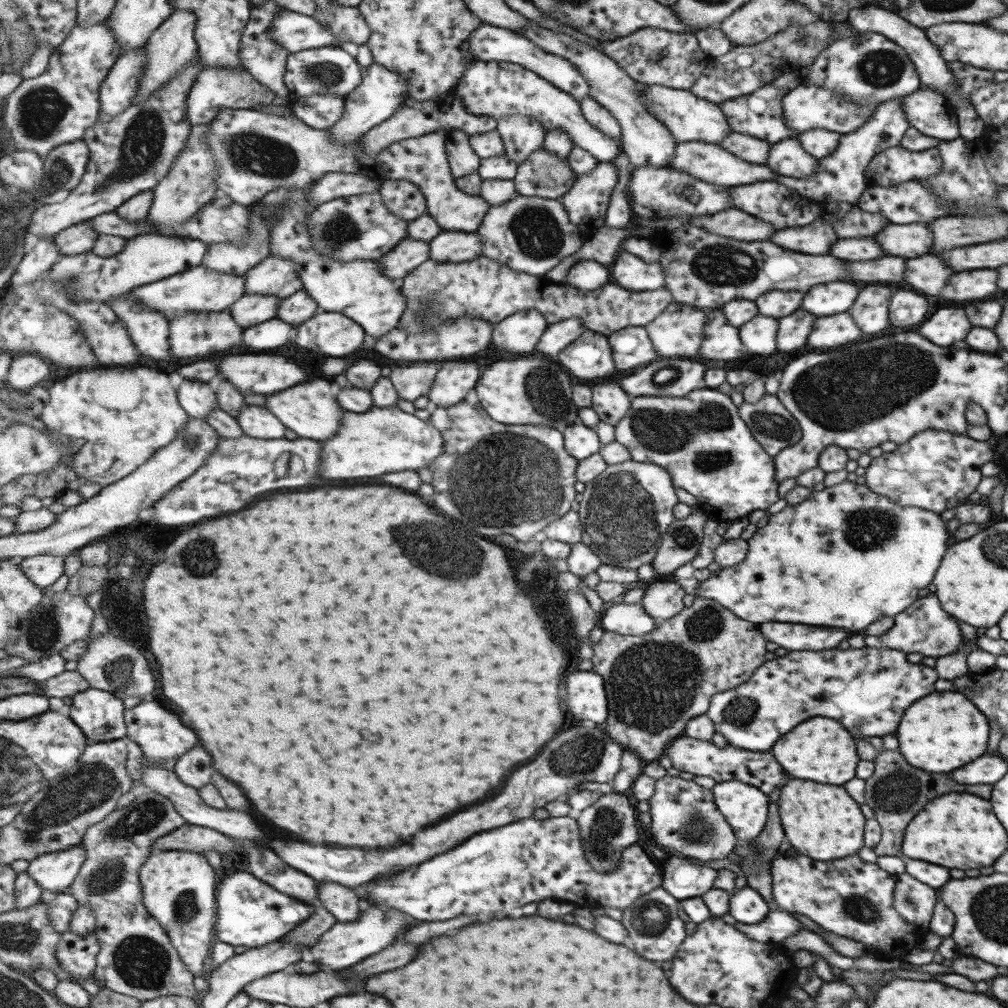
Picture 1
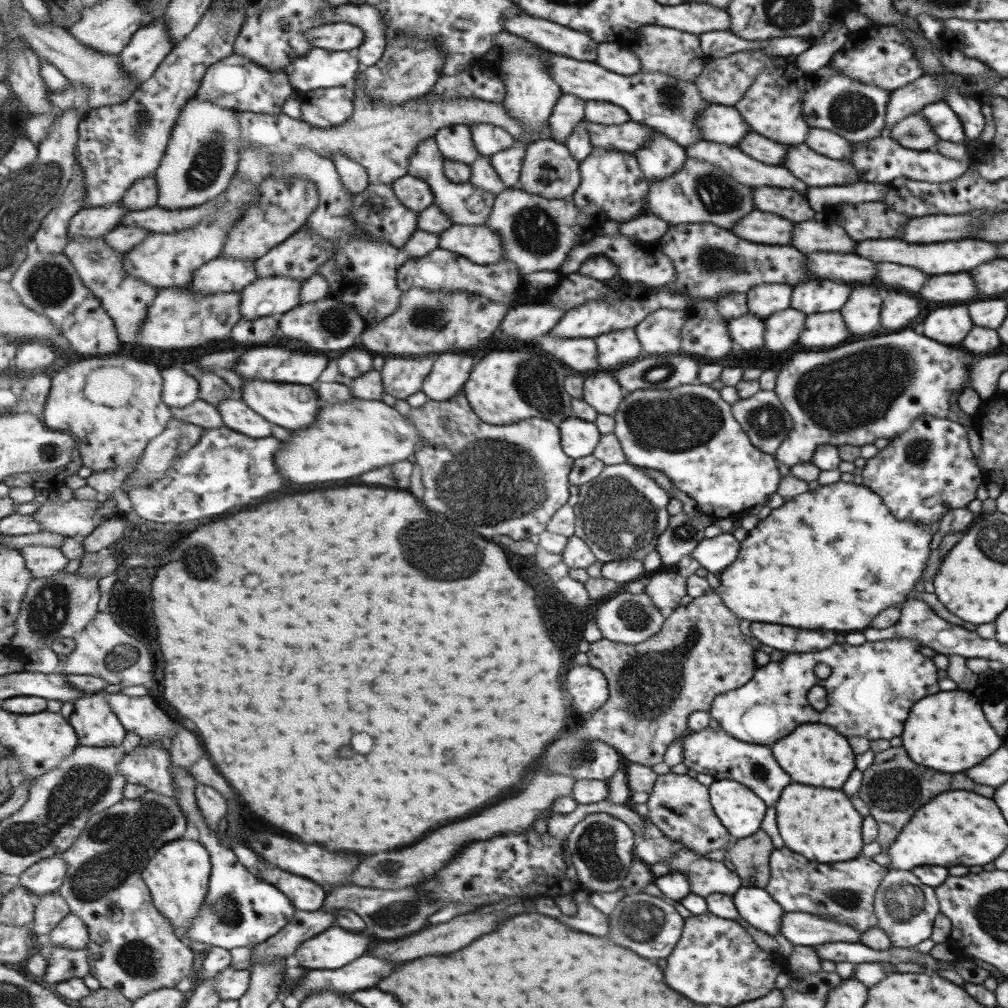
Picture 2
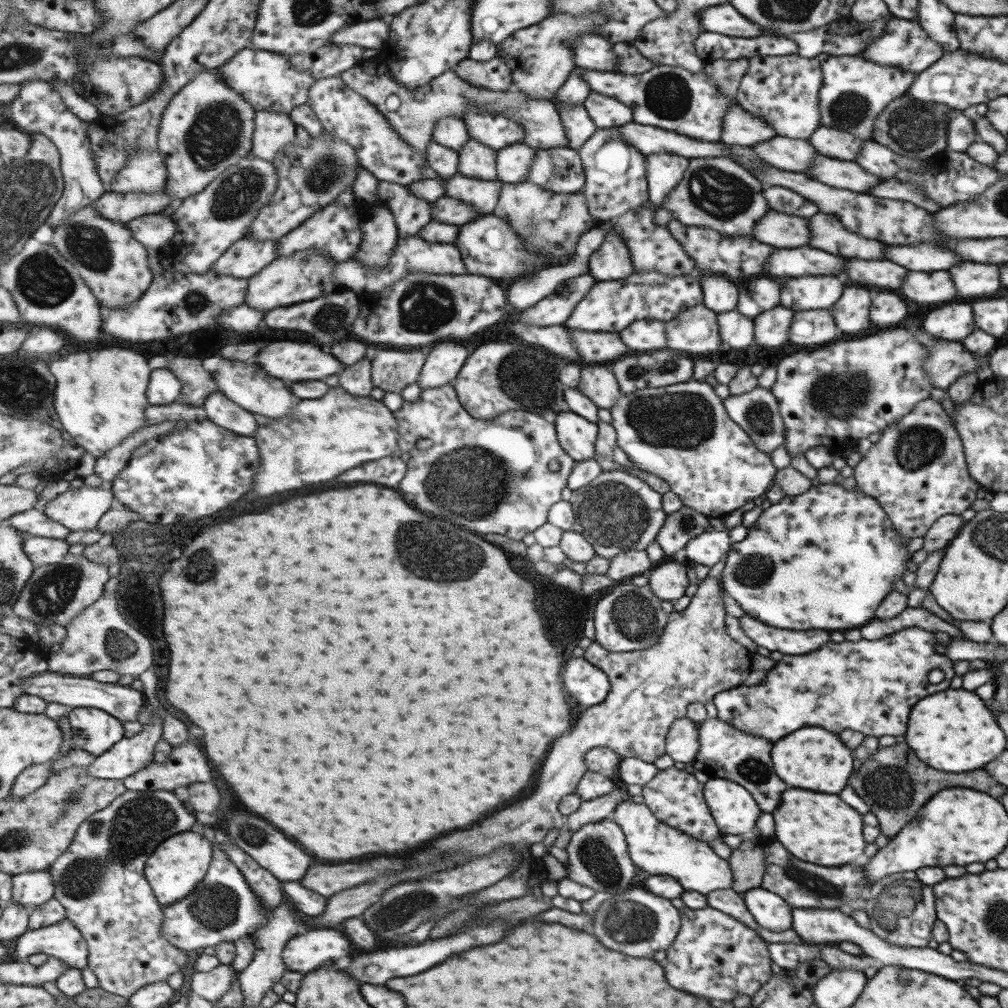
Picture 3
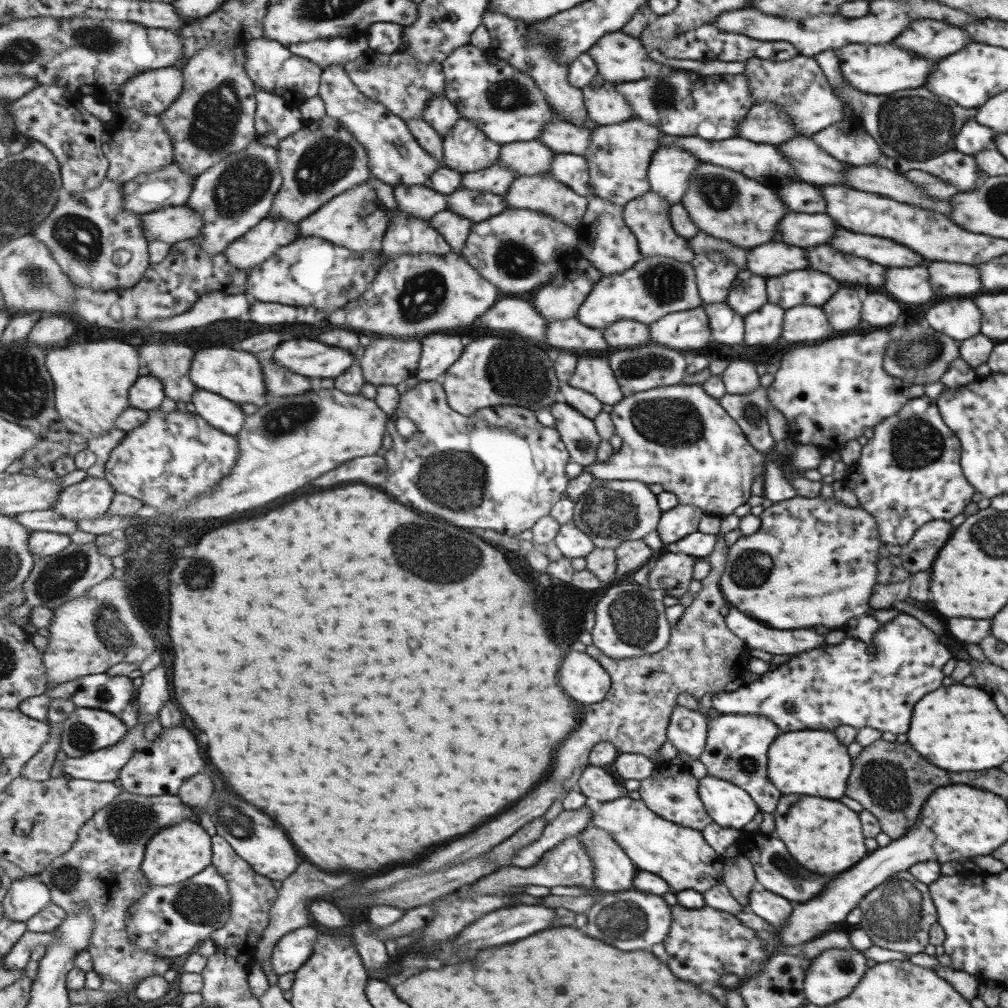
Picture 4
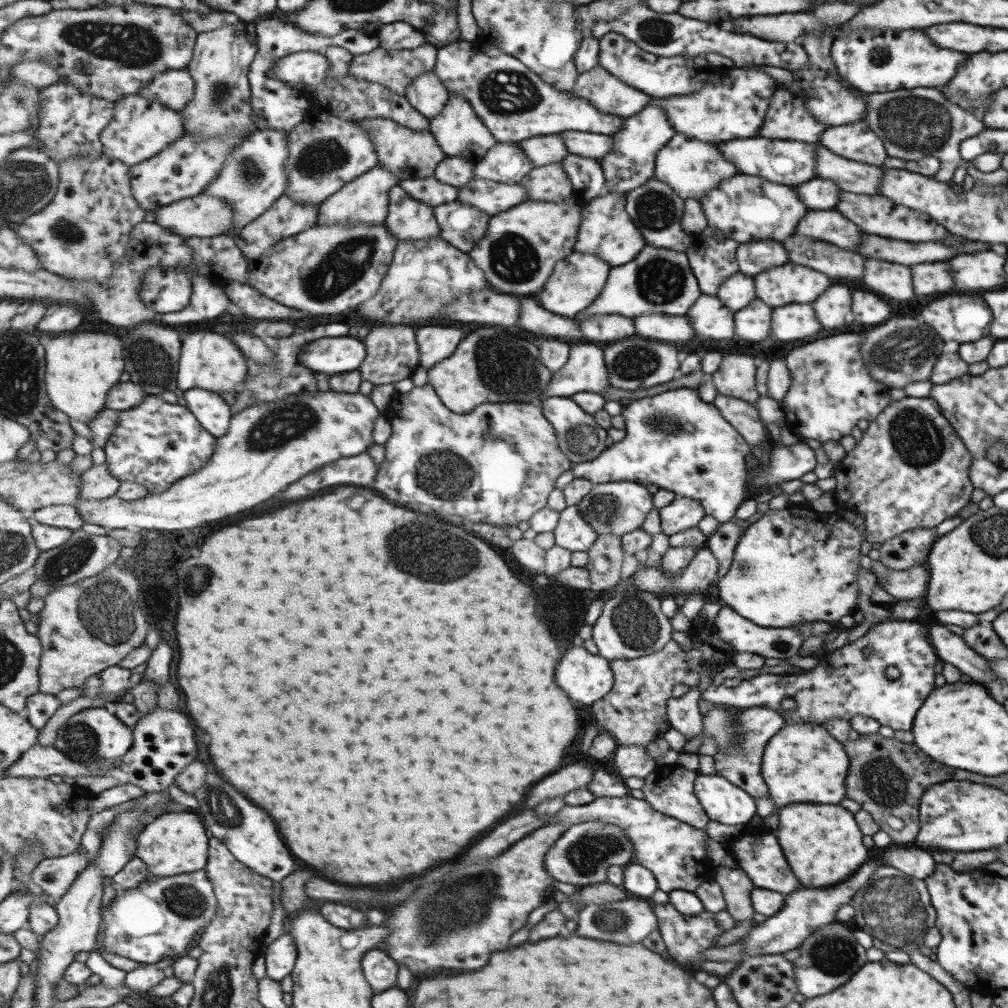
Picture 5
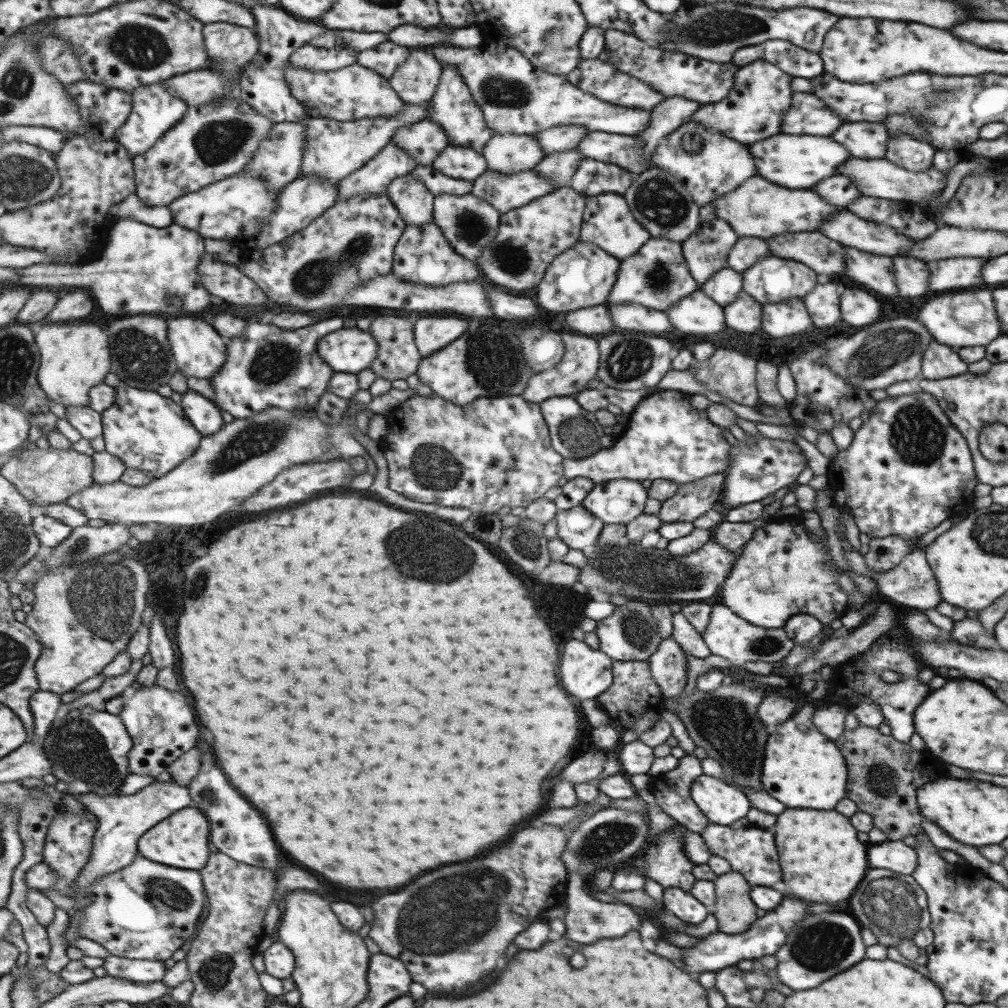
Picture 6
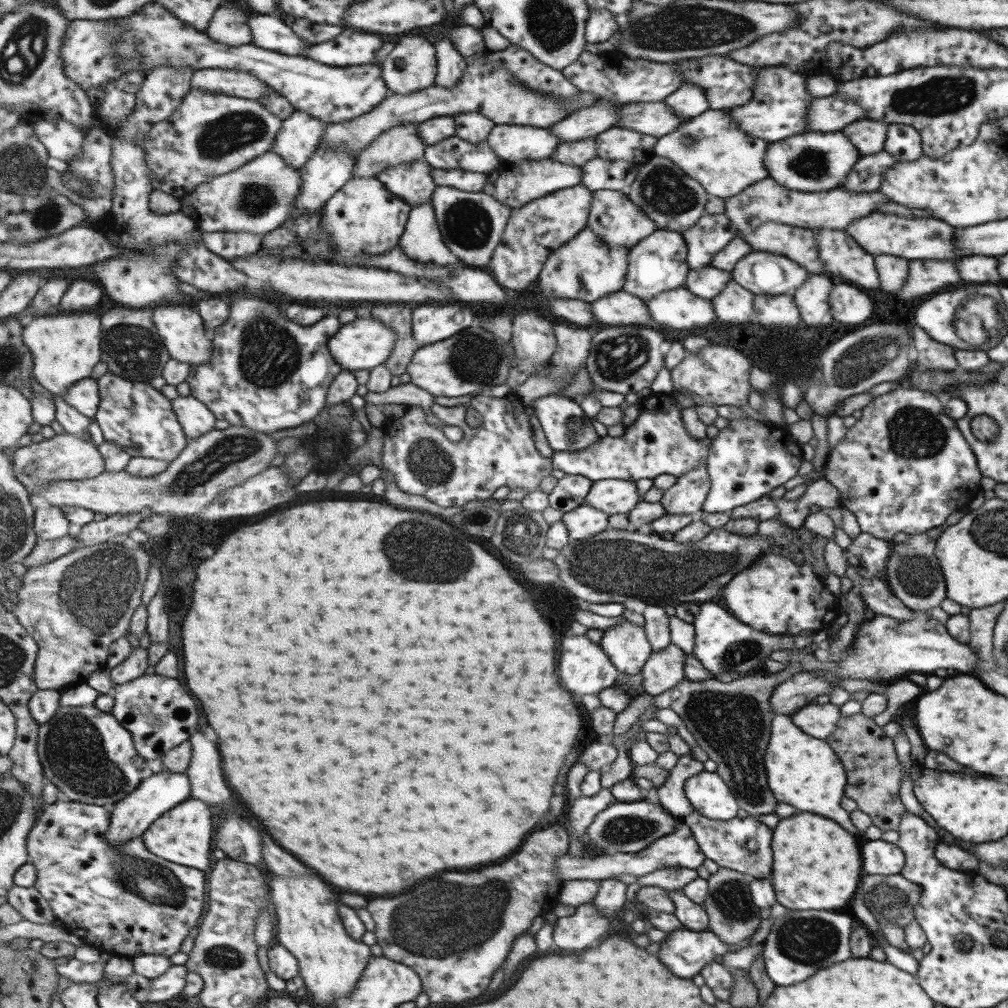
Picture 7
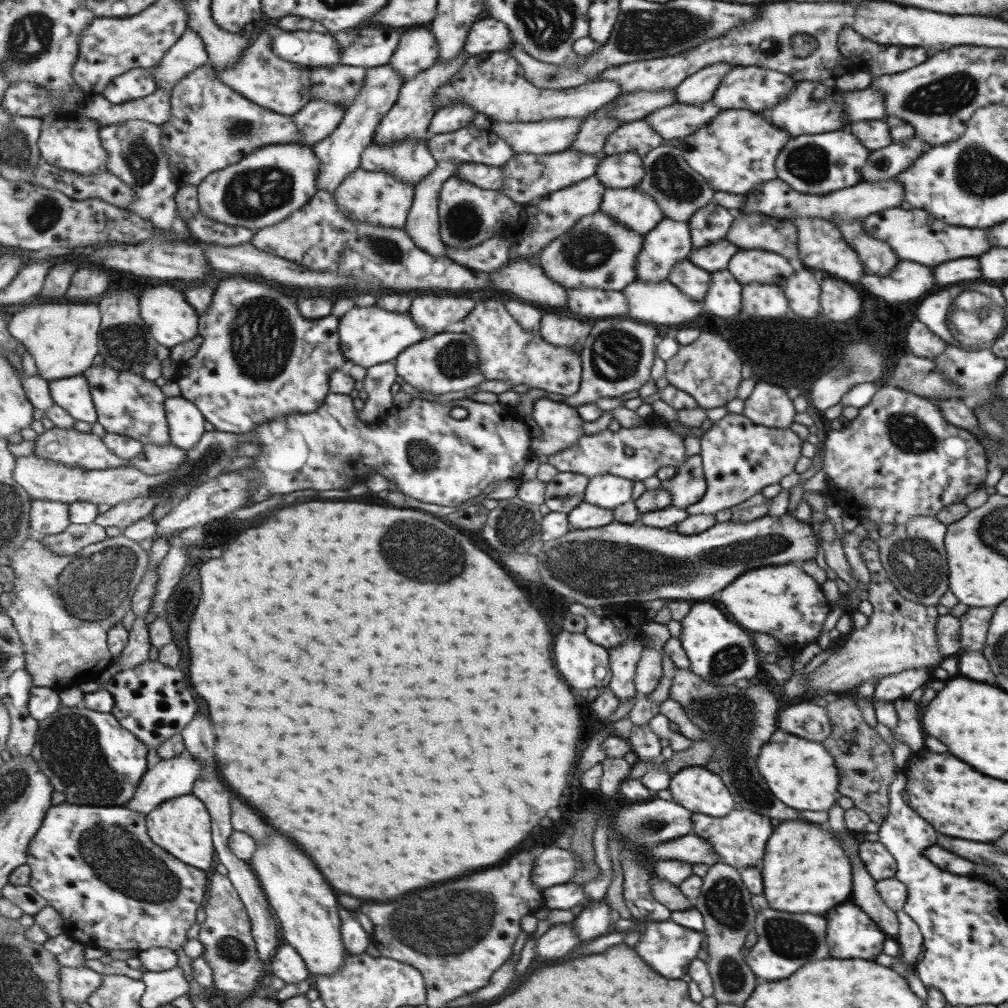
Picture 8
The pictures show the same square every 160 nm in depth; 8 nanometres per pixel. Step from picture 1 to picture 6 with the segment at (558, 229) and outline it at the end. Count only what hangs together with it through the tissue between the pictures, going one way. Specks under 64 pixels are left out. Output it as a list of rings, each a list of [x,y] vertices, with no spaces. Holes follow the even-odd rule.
[[[578,149],[556,152],[547,155],[534,169],[545,178],[552,180],[556,184],[555,190],[569,187],[580,167],[581,159],[585,157]]]

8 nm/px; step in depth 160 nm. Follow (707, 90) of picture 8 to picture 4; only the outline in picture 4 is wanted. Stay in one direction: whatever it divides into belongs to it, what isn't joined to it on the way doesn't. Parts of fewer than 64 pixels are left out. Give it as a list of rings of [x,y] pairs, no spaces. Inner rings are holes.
[[[640,118],[617,124],[599,125],[592,129],[592,144],[584,156],[590,166],[594,194],[623,207],[632,200],[648,194],[652,190],[648,170],[652,166],[653,155],[661,146],[660,138],[663,135],[666,133],[658,126]]]

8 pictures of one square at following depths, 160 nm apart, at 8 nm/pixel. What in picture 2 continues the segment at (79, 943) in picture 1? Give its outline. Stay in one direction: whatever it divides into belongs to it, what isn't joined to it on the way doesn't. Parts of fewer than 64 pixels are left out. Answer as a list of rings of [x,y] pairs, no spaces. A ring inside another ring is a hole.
[[[61,946],[42,948],[41,954],[48,960],[48,970],[45,977],[35,979],[39,983],[55,986],[73,978],[85,978],[91,975],[91,966],[87,949],[73,950]]]

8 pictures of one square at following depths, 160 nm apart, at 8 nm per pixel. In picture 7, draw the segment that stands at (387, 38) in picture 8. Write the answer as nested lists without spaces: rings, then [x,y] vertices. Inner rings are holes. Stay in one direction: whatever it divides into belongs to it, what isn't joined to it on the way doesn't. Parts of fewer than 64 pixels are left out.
[[[347,28],[337,38],[311,47],[306,56],[334,67],[378,64],[377,50],[383,45],[383,38],[377,33]]]

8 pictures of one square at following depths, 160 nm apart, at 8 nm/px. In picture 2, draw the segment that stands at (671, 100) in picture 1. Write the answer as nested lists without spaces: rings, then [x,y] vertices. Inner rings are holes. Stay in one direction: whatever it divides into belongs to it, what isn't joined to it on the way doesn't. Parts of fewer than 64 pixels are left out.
[[[709,103],[700,110],[696,123],[703,140],[735,146],[749,132],[743,120],[734,106]]]

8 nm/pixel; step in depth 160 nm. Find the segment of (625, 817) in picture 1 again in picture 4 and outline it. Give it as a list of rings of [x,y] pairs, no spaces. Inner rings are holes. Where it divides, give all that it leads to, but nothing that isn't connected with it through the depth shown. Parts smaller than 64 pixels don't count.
[[[591,824],[580,837],[594,862],[595,888],[607,893],[634,888],[638,865],[608,830]]]

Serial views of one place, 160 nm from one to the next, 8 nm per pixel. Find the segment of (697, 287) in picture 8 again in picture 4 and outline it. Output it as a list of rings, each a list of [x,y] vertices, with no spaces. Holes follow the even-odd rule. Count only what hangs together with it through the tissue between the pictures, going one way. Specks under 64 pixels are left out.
[[[739,274],[736,280],[732,281],[732,285],[729,287],[729,292],[726,298],[726,303],[728,307],[736,312],[740,317],[749,314],[755,310],[759,310],[768,300],[766,296],[766,286],[765,286],[766,277],[759,275],[745,275]]]

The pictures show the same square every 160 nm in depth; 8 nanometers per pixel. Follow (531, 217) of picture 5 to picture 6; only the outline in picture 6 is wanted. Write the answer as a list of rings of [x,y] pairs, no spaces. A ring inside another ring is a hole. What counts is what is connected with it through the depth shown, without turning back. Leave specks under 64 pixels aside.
[[[572,186],[563,187],[504,213],[495,241],[484,248],[484,255],[480,258],[479,267],[490,283],[503,290],[535,290],[557,256],[580,241],[586,197]]]

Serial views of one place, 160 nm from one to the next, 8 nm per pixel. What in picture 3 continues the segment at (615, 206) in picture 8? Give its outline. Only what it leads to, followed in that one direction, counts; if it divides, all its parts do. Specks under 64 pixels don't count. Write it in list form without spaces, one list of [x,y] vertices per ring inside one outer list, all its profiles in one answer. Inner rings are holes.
[[[615,226],[607,231],[605,242],[590,258],[590,273],[598,281],[621,280],[636,272],[633,259],[620,234],[616,234]]]

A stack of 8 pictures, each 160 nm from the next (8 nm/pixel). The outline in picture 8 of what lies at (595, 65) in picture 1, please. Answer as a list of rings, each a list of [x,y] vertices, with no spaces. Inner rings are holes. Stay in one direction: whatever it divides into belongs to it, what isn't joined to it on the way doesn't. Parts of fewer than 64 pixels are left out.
[[[733,109],[719,111],[697,132],[665,144],[680,146],[691,168],[703,176],[715,192],[744,194],[760,183],[776,178],[774,160],[790,138],[758,113]]]

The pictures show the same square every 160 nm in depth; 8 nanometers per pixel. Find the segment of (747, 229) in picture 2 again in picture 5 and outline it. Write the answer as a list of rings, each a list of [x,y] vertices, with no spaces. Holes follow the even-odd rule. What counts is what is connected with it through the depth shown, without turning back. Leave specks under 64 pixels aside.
[[[833,210],[807,212],[799,220],[795,234],[811,236],[815,240],[823,240],[845,250],[855,250],[861,236],[861,232],[853,222],[849,222],[839,212],[833,212]]]

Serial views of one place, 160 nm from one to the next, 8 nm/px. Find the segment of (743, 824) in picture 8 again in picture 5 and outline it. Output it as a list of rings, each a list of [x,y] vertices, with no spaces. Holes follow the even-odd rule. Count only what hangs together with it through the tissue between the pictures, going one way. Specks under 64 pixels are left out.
[[[747,830],[741,836],[734,838],[727,845],[729,854],[733,856],[737,866],[752,880],[752,884],[757,888],[771,890],[773,892],[781,892],[781,894],[791,894],[799,888],[797,878],[791,874],[781,848],[775,840],[775,836],[771,834],[763,834],[761,830]]]

